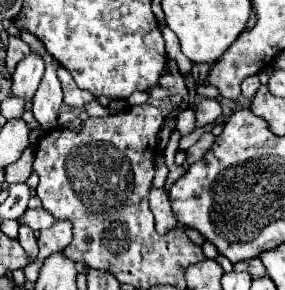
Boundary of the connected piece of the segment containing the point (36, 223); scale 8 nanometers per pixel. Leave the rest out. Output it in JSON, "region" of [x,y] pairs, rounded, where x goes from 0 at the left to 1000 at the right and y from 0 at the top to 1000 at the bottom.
{"region":[[[130,717],[130,724],[88,724],[88,738],[67,752],[67,772],[74,766],[102,772],[116,793],[158,793],[193,772],[193,752],[158,717]]]}

